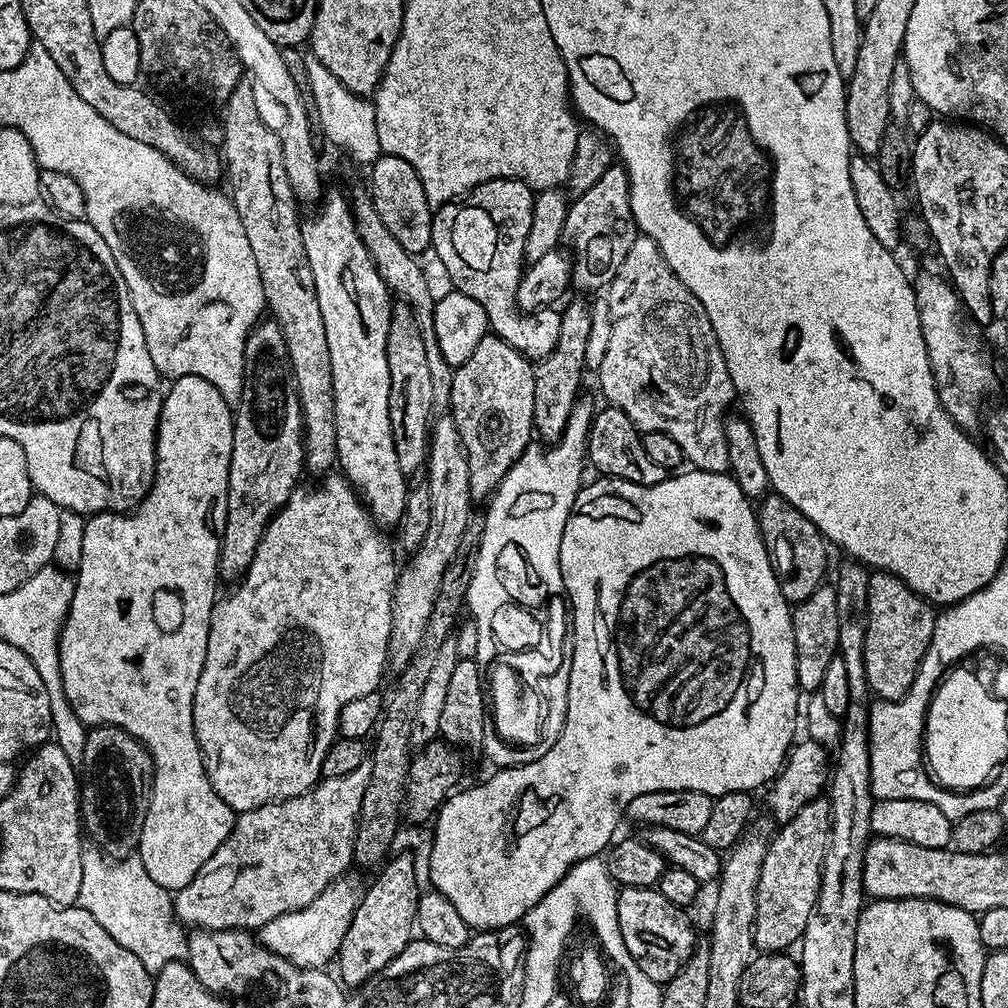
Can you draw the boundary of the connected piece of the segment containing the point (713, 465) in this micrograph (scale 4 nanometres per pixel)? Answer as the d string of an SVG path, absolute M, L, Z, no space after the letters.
M640 234L626 253L616 272L616 277L606 288L606 299L610 306L612 333L610 346L606 346L606 358L598 370L600 388L609 405L621 408L634 422L641 433L661 432L670 434L678 446L682 446L685 461L701 472L728 472L730 450L726 446L724 422L729 415L728 407L736 400L736 391L726 370L714 326L698 298L686 290L683 282L675 276L648 236Z

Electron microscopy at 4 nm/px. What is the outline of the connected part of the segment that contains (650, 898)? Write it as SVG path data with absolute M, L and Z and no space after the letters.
M620 888L616 905L618 906L618 930L622 930L622 942L630 950L630 958L638 962L642 974L655 984L665 985L682 970L682 966L692 956L692 949L698 937L692 933L689 913L674 906L656 888Z

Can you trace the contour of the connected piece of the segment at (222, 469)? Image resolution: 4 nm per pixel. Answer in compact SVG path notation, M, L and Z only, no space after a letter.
M177 376L167 385L164 401L160 407L160 425L156 428L156 477L144 501L130 512L97 512L84 521L82 534L82 562L78 569L78 579L72 605L60 629L60 669L62 686L72 707L72 713L85 726L109 724L129 732L152 755L152 797L148 800L146 822L142 826L142 838L138 849L138 859L146 866L146 874L175 894L185 888L202 870L202 866L226 842L230 830L236 824L237 813L232 811L210 786L210 778L204 769L204 753L198 746L194 734L194 690L198 690L198 678L206 662L206 646L210 630L210 614L218 599L216 584L220 571L220 534L224 527L224 515L228 505L228 475L230 474L230 454L234 446L234 408L222 398L222 394L206 378L197 376Z

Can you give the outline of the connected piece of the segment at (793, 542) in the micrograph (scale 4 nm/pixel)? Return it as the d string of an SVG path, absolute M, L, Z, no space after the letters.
M765 495L758 504L758 519L768 557L778 577L780 593L789 605L800 604L810 598L810 594L814 594L820 584L825 583L824 571L828 568L829 545L824 535L814 526L814 522L810 522L806 514L799 512L781 496Z

